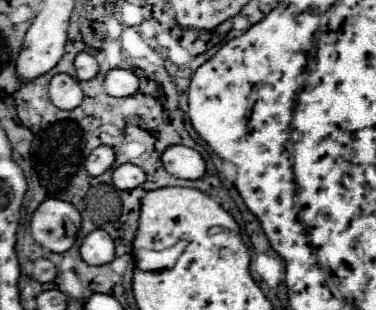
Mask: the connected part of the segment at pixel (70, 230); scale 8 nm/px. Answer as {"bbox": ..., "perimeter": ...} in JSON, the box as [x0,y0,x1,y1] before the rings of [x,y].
{"bbox":[31,199,81,253],"perimeter":[[[45,199],[31,217],[33,239],[51,253],[65,253],[81,227],[79,211],[65,201]]]}

